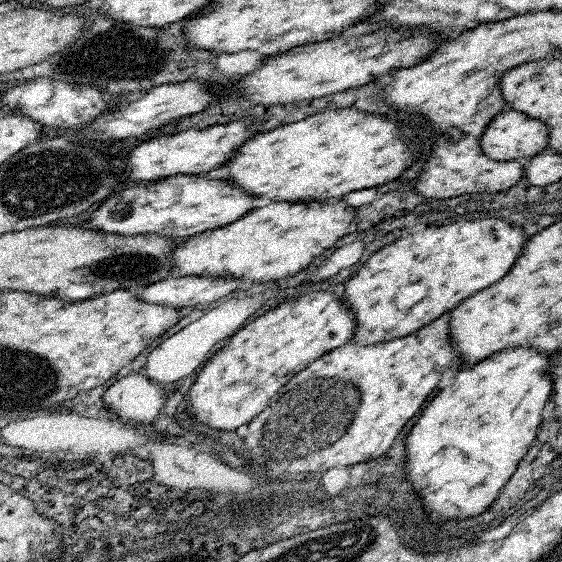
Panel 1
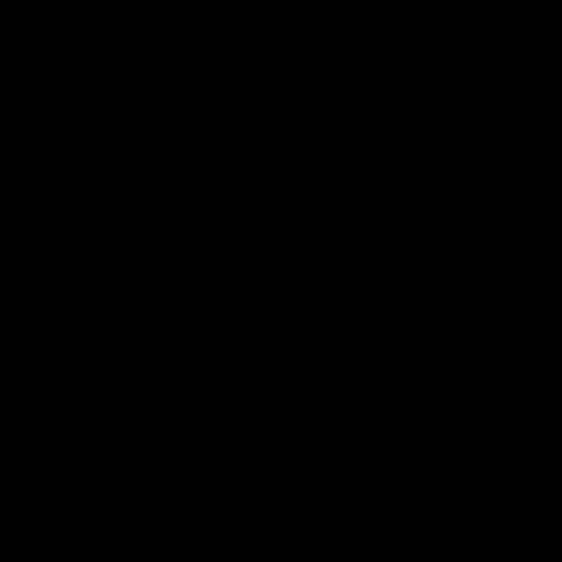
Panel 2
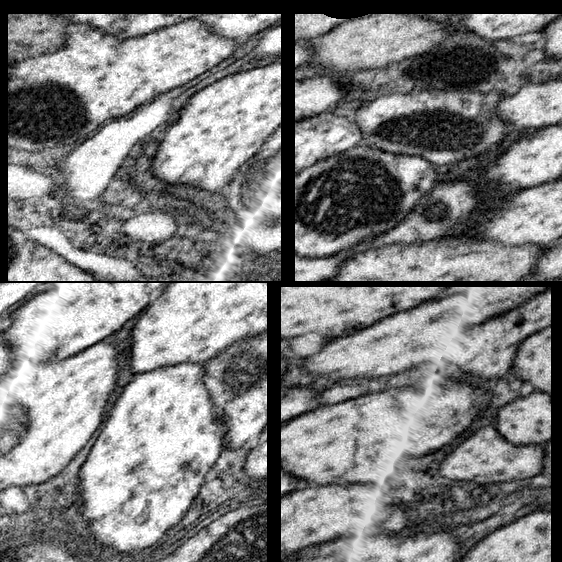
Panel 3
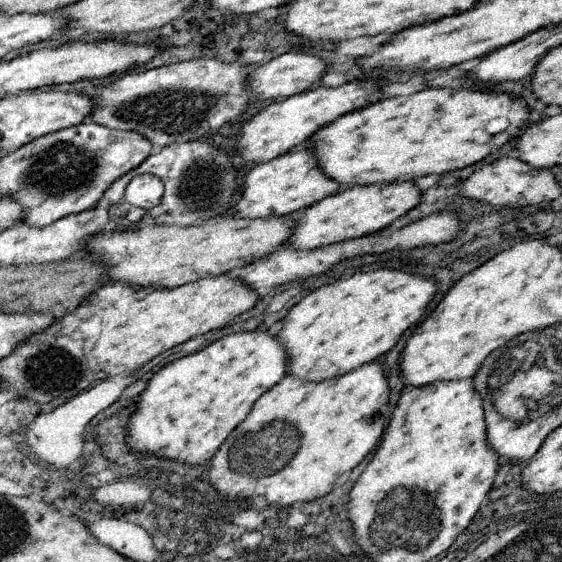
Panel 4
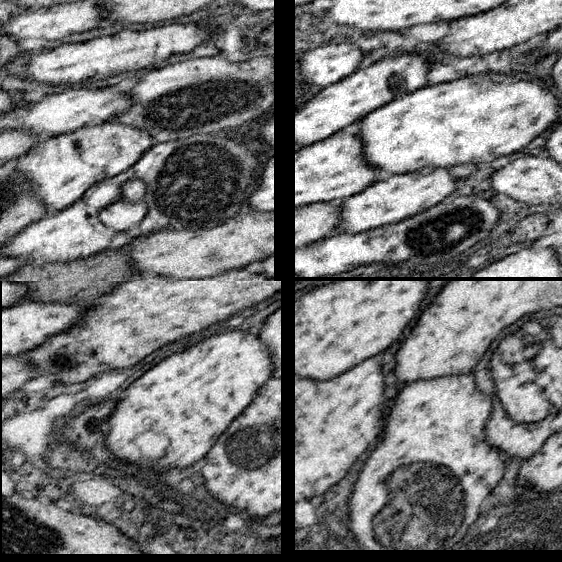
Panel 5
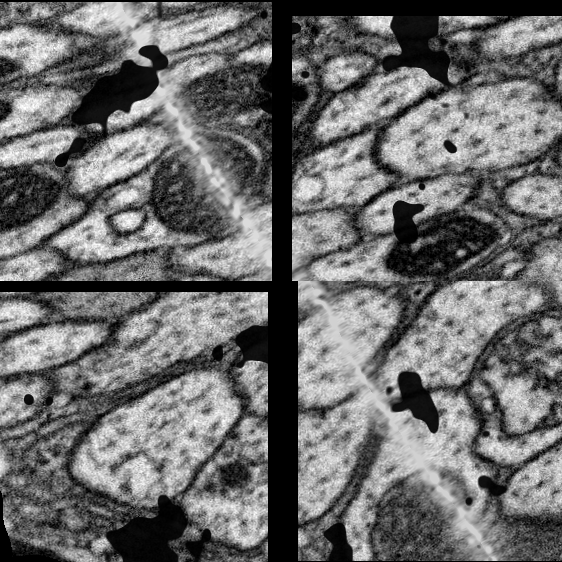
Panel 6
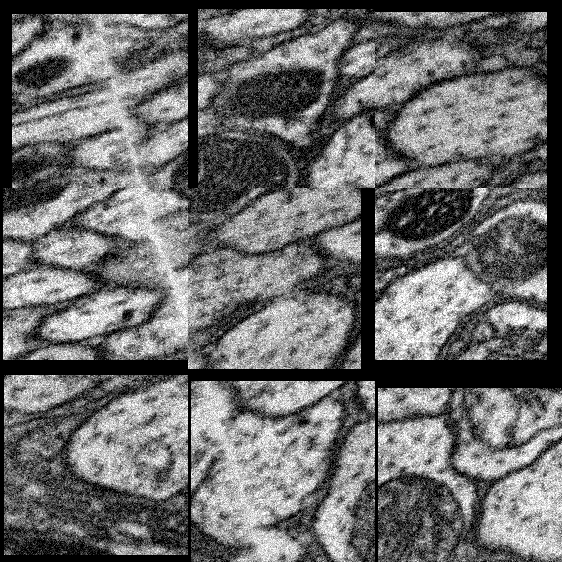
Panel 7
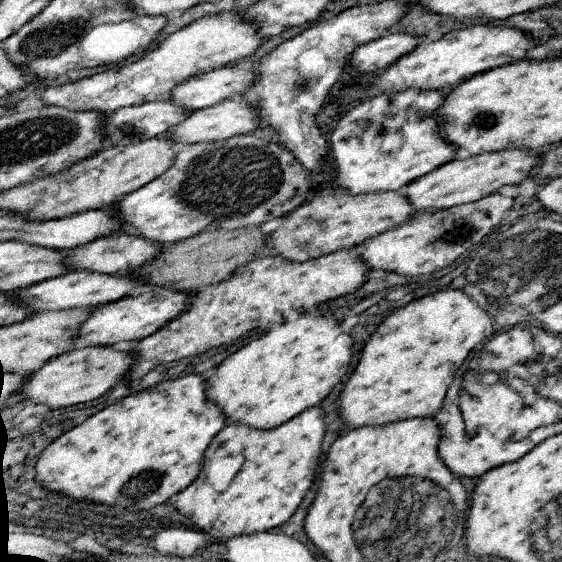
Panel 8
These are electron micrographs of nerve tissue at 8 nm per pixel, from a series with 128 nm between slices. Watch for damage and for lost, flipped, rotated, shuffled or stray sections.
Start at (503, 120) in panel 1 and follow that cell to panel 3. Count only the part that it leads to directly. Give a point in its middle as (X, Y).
(536, 420)

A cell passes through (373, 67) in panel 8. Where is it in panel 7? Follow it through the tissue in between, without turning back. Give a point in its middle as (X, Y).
(362, 59)

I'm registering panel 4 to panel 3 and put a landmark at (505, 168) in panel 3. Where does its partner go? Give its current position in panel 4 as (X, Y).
(214, 147)

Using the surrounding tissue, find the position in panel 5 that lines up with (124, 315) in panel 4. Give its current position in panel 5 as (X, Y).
(126, 306)

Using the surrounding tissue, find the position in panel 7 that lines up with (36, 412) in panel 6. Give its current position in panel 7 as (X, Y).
(50, 395)

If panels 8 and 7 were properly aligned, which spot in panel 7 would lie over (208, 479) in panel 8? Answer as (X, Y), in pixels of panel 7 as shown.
(214, 491)

